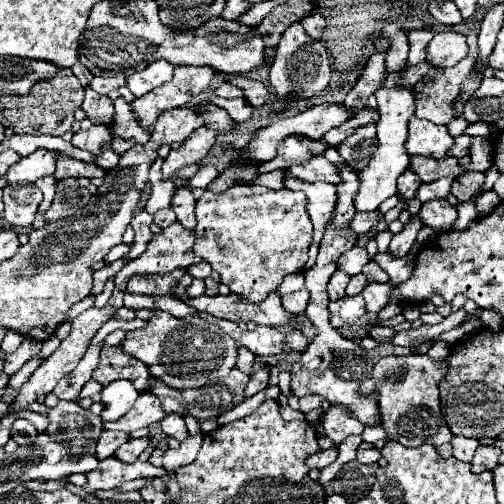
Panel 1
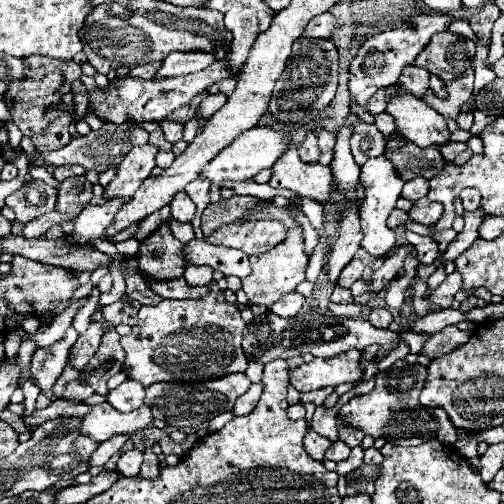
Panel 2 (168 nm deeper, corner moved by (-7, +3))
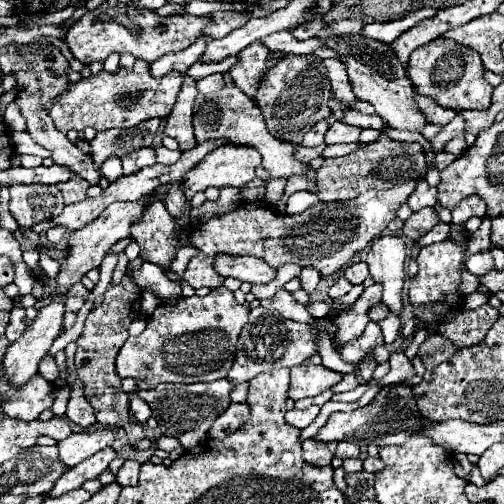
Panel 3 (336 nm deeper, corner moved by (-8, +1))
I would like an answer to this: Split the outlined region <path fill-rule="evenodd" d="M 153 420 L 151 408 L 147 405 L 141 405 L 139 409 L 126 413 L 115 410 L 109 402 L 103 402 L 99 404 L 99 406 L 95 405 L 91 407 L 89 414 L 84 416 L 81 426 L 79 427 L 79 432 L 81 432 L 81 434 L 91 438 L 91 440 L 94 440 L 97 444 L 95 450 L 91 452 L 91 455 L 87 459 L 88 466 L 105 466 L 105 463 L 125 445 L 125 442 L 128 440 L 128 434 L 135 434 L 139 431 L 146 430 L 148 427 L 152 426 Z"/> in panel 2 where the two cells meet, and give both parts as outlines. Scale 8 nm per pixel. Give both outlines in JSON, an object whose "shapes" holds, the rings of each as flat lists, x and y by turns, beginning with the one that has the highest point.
{"shapes":[[[109,402,91,407,89,414,84,416,79,427,81,434,94,440,96,444,105,442,112,436,130,435,144,431,152,426,151,408,141,405,131,412,119,412]],[[116,435,112,436,105,442,97,444,95,450,91,452,91,455,87,459,89,467,102,467,105,463,109,461,116,452,122,449,122,446,127,442,127,435]]]}

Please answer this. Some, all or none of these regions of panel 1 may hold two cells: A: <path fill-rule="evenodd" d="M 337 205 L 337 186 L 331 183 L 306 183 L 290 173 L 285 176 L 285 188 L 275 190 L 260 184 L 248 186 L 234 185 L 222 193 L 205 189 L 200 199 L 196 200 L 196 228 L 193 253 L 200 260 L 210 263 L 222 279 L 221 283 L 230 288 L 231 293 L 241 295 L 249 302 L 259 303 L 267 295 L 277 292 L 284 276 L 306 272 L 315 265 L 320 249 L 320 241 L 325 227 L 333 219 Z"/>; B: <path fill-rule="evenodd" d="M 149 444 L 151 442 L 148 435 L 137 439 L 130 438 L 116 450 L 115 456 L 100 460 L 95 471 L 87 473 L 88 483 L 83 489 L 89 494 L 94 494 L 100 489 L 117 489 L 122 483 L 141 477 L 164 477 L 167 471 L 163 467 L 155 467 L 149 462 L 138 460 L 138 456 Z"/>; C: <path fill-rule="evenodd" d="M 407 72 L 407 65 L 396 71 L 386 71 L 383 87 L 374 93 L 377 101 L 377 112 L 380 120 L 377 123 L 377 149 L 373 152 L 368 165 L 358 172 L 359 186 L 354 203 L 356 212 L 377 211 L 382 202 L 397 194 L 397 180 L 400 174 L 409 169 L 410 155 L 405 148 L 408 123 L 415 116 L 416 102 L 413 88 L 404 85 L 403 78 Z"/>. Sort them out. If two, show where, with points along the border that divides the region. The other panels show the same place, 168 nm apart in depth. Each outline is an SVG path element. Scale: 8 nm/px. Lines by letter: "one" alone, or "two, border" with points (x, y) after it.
A: two, border (285, 188), (299, 190), (307, 199), (306, 208), (312, 223), (312, 237), (303, 270)
B: two, border (115, 456), (126, 462), (137, 460)
C: one

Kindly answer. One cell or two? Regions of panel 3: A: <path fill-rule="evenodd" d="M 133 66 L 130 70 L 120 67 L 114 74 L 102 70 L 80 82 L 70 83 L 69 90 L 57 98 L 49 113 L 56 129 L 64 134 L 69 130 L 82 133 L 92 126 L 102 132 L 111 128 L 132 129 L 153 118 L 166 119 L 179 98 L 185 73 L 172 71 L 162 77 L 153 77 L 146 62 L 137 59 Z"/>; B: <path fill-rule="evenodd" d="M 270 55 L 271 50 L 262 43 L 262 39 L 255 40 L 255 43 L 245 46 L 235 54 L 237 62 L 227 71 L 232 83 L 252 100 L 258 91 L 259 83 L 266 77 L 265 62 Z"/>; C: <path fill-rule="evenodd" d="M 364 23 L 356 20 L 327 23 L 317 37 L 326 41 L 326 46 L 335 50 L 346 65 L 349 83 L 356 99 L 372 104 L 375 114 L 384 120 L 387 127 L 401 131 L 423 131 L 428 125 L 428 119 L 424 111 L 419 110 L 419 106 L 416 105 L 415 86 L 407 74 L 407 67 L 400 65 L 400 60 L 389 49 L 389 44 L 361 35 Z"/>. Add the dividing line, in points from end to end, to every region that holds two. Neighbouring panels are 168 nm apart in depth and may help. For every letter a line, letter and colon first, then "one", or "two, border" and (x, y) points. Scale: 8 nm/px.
A: one
B: one
C: one

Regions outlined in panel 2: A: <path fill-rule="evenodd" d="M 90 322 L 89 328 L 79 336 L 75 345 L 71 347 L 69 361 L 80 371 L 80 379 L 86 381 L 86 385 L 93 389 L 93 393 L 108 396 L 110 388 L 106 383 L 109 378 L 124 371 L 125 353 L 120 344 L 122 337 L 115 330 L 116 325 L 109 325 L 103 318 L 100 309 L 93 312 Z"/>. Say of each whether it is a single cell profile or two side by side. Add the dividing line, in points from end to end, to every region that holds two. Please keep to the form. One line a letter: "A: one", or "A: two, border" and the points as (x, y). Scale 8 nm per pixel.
A: two, border (91, 323), (97, 321), (101, 325), (103, 330), (102, 336), (97, 350), (80, 371)

